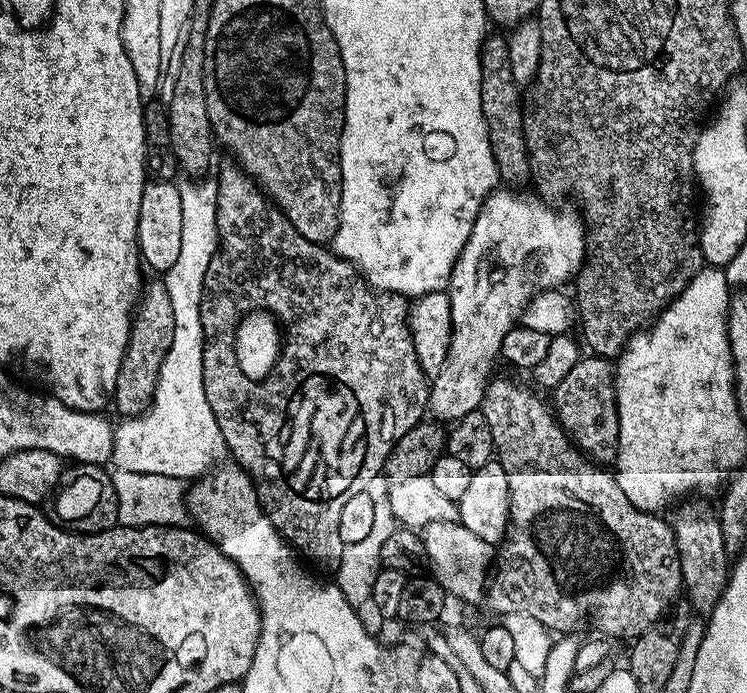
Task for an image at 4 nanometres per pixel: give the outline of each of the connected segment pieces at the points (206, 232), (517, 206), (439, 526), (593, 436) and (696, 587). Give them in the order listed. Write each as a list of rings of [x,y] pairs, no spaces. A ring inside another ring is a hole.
[[[192,178],[186,183],[189,184],[179,185],[182,194],[182,251],[163,277],[170,302],[174,305],[174,340],[170,342],[170,350],[166,350],[151,404],[143,412],[121,419],[121,424],[115,425],[110,464],[117,472],[134,470],[134,474],[166,474],[170,478],[192,482],[217,463],[216,455],[226,445],[216,425],[214,410],[210,410],[210,402],[206,402],[200,373],[200,298],[206,270],[218,247],[216,181]]]
[[[528,190],[493,191],[484,199],[474,230],[466,242],[464,252],[452,271],[450,295],[452,297],[452,345],[444,360],[444,368],[431,381],[428,389],[427,411],[432,412],[437,421],[455,422],[466,414],[477,411],[484,400],[484,391],[493,375],[492,363],[497,363],[502,338],[511,328],[517,327],[524,308],[532,297],[541,290],[560,290],[564,283],[571,281],[584,265],[584,221],[579,211],[555,212],[547,199]]]
[[[430,522],[422,530],[422,539],[426,564],[432,567],[431,575],[444,587],[445,593],[468,604],[476,604],[479,600],[481,603],[485,599],[490,569],[494,564],[493,545],[478,538],[478,534],[470,534],[470,530],[459,522]]]
[[[585,355],[574,366],[574,370],[570,370],[566,378],[562,378],[562,382],[554,390],[554,396],[555,415],[573,445],[589,461],[600,466],[611,465],[616,458],[618,442],[618,406],[613,361],[603,356]]]
[[[692,498],[681,503],[679,505],[681,508],[677,510],[676,517],[671,517],[670,523],[676,539],[676,549],[680,555],[680,573],[684,579],[686,596],[688,592],[687,599],[697,613],[710,614],[724,593],[725,586],[728,585],[730,554],[726,550],[717,513],[713,509],[711,512],[706,505],[699,504],[696,500],[699,499]]]

